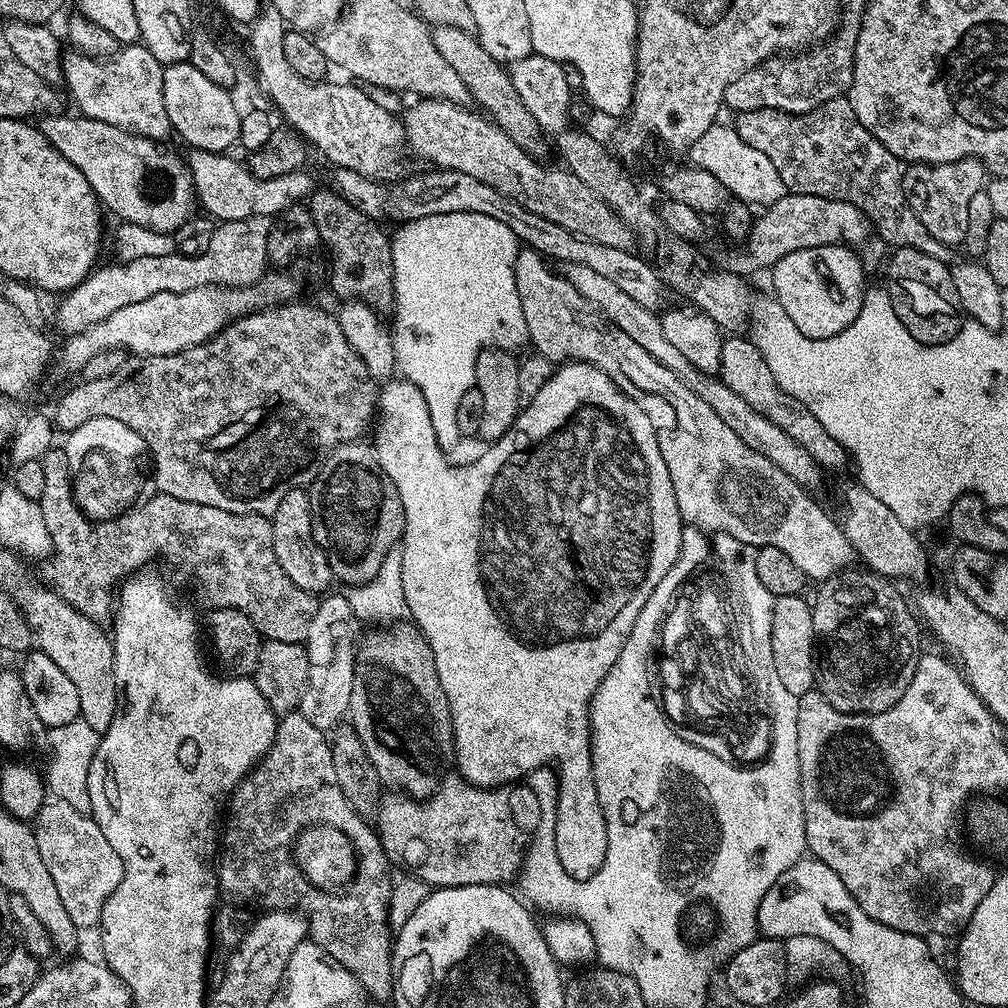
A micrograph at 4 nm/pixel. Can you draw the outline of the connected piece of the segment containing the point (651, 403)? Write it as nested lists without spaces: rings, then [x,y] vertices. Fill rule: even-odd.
[[[521,247],[516,259],[514,278],[518,286],[518,302],[526,318],[526,330],[531,347],[536,347],[548,360],[555,362],[575,362],[592,364],[602,374],[606,374],[650,418],[654,426],[658,446],[662,450],[662,462],[670,470],[670,482],[674,486],[674,498],[678,502],[680,518],[685,525],[705,534],[725,532],[728,536],[738,538],[744,544],[765,548],[774,546],[787,554],[790,562],[802,570],[809,581],[823,582],[837,572],[845,571],[854,560],[852,544],[846,538],[839,523],[828,517],[828,512],[820,504],[811,500],[805,489],[797,486],[788,475],[774,462],[760,452],[750,450],[730,426],[706,404],[689,390],[670,369],[638,346],[629,334],[624,334],[618,326],[607,320],[574,288],[567,277],[551,268],[544,256],[530,247]]]

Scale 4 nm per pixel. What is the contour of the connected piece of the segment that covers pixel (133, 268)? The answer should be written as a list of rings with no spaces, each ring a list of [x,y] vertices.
[[[250,217],[244,221],[226,221],[214,230],[214,239],[206,254],[197,256],[159,256],[158,258],[134,258],[89,272],[77,288],[63,293],[60,305],[56,308],[56,324],[64,334],[73,336],[102,318],[110,318],[114,310],[154,298],[163,292],[185,292],[204,288],[207,284],[217,286],[256,286],[265,279],[264,267],[269,267],[267,240],[274,229],[273,217]]]

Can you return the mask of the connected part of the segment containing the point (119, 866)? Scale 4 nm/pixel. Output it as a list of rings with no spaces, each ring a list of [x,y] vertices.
[[[52,798],[44,803],[34,821],[34,831],[38,842],[38,854],[42,854],[42,862],[46,870],[50,870],[50,878],[54,878],[54,886],[58,889],[58,898],[62,898],[62,906],[66,906],[66,914],[70,914],[70,922],[74,922],[77,928],[87,930],[95,929],[100,923],[102,906],[118,890],[118,882],[122,882],[124,877],[124,863],[122,858],[118,858],[106,842],[106,834],[92,821],[91,816],[78,814],[74,806],[66,802]]]

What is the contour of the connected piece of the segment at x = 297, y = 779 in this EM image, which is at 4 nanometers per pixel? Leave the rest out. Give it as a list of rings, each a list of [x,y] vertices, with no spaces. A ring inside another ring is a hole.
[[[299,710],[279,717],[276,737],[270,750],[232,791],[226,805],[226,827],[218,848],[216,868],[219,891],[223,895],[225,892],[236,904],[261,900],[265,904],[263,907],[268,910],[299,910],[308,921],[311,943],[318,945],[324,955],[337,960],[342,967],[355,974],[356,981],[367,995],[369,992],[374,999],[388,1002],[392,999],[394,975],[394,936],[388,923],[388,903],[392,897],[393,881],[388,880],[388,868],[390,869],[390,861],[384,854],[377,831],[365,817],[357,814],[350,802],[346,802],[342,786],[338,786],[338,778],[334,774],[332,746],[326,732],[308,722]],[[313,826],[336,828],[352,841],[358,861],[358,875],[347,890],[339,892],[316,888],[296,865],[294,841],[305,828]]]

